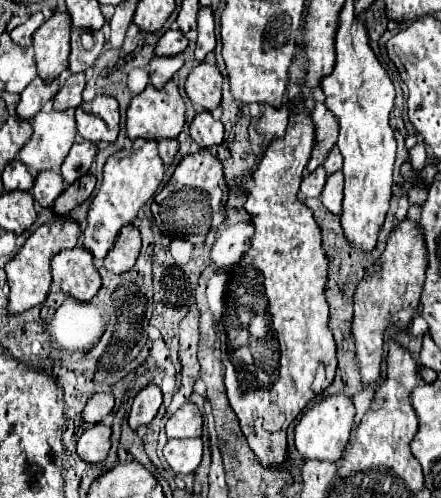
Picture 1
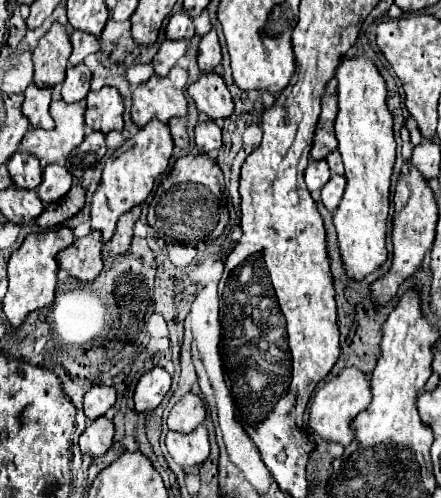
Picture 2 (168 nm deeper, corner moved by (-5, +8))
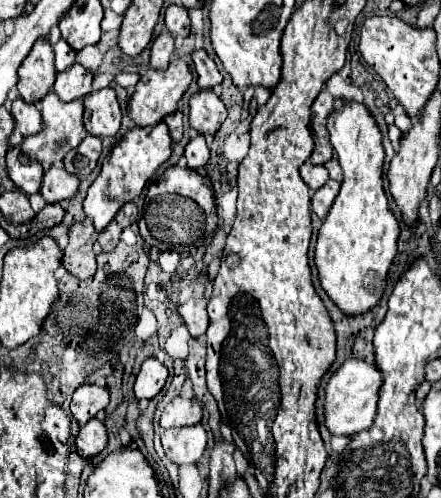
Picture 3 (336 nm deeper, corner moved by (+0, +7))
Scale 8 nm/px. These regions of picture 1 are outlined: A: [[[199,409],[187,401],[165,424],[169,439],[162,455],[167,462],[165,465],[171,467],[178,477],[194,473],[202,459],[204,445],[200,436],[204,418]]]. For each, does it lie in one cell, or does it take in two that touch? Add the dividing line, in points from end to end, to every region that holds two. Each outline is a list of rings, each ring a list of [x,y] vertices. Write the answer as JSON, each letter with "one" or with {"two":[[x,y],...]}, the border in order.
{"A":{"two":[[199,438],[175,437],[169,439]]}}

